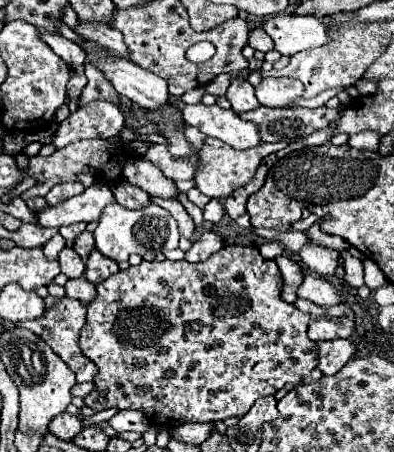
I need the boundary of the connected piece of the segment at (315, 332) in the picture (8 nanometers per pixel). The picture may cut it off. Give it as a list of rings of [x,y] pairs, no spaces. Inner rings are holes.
[[[298,299],[294,303],[300,311],[312,315],[308,337],[312,341],[334,341],[334,339],[352,339],[354,335],[354,311],[346,305],[320,307],[312,301]]]

